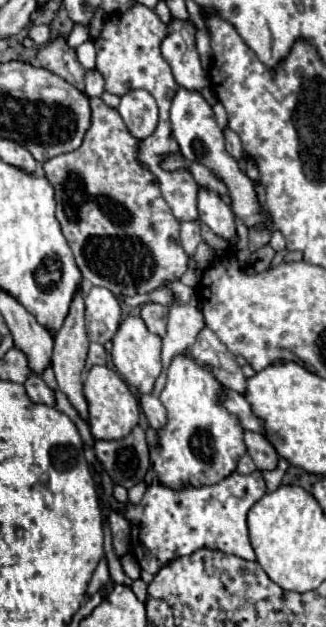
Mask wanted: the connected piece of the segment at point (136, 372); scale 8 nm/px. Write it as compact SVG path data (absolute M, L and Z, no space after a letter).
M127 316L119 324L119 330L113 338L111 358L113 358L117 372L123 376L127 384L135 386L143 394L149 394L153 390L157 376L161 374L161 336L147 332L147 326L143 324L141 316Z

